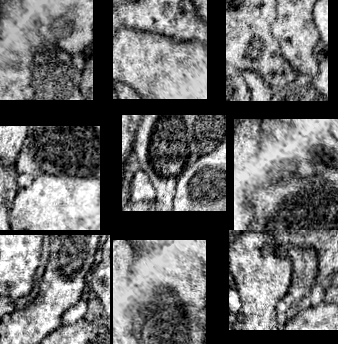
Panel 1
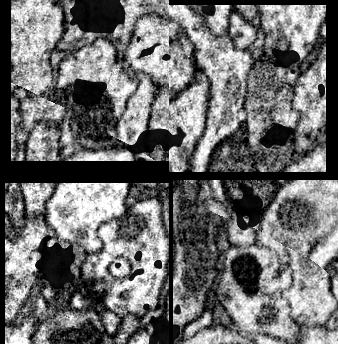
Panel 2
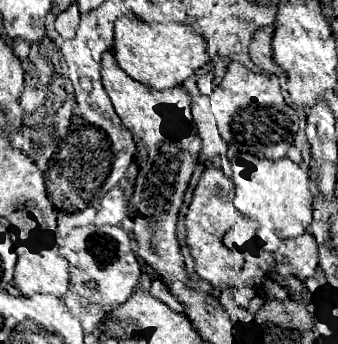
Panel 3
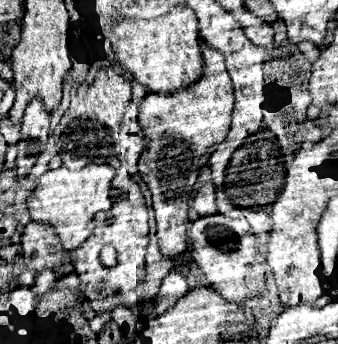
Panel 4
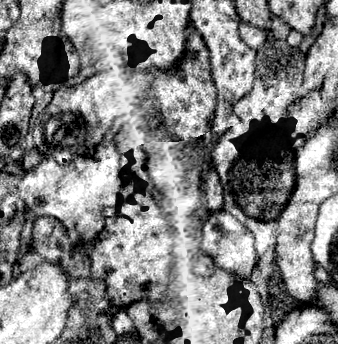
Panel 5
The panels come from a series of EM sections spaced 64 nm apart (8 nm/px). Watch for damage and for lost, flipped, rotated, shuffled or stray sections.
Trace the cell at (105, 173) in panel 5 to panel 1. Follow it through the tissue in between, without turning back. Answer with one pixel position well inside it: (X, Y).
(42, 213)

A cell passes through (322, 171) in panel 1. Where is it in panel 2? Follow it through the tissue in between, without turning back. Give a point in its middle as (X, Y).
(111, 321)

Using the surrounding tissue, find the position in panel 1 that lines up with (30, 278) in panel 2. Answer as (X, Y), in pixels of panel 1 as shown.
(243, 158)

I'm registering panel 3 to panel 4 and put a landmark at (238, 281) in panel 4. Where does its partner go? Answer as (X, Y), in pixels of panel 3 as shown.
(105, 282)

